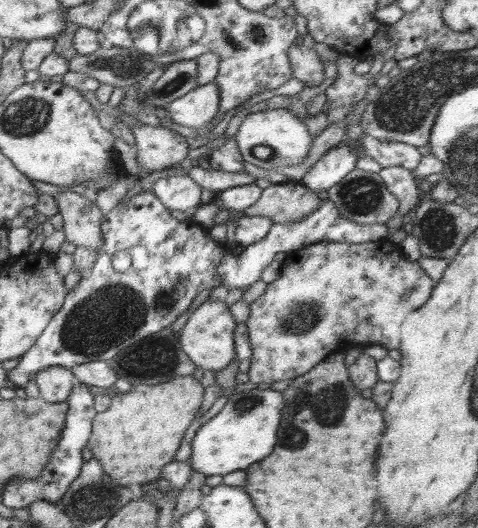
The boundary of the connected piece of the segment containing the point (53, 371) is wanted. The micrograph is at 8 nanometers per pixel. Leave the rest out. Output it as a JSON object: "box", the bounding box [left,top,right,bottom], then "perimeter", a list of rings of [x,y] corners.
{"box":[35,365,80,403],"perimeter":[[[53,365],[39,371],[35,381],[39,389],[39,397],[48,403],[65,401],[74,385],[80,382],[71,369],[59,365]]]}

